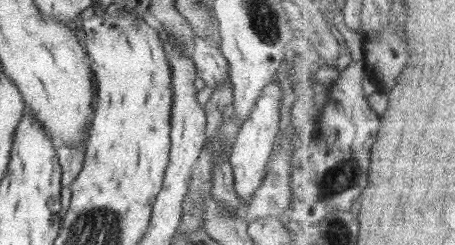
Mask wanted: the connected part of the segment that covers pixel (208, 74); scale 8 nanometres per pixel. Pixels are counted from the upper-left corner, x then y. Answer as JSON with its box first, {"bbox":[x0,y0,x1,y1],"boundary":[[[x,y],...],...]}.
{"bbox":[192,38,229,91],"boundary":[[[194,38],[192,60],[197,69],[197,75],[214,91],[229,80],[229,62],[223,57],[220,49],[213,47],[204,38]]]}

